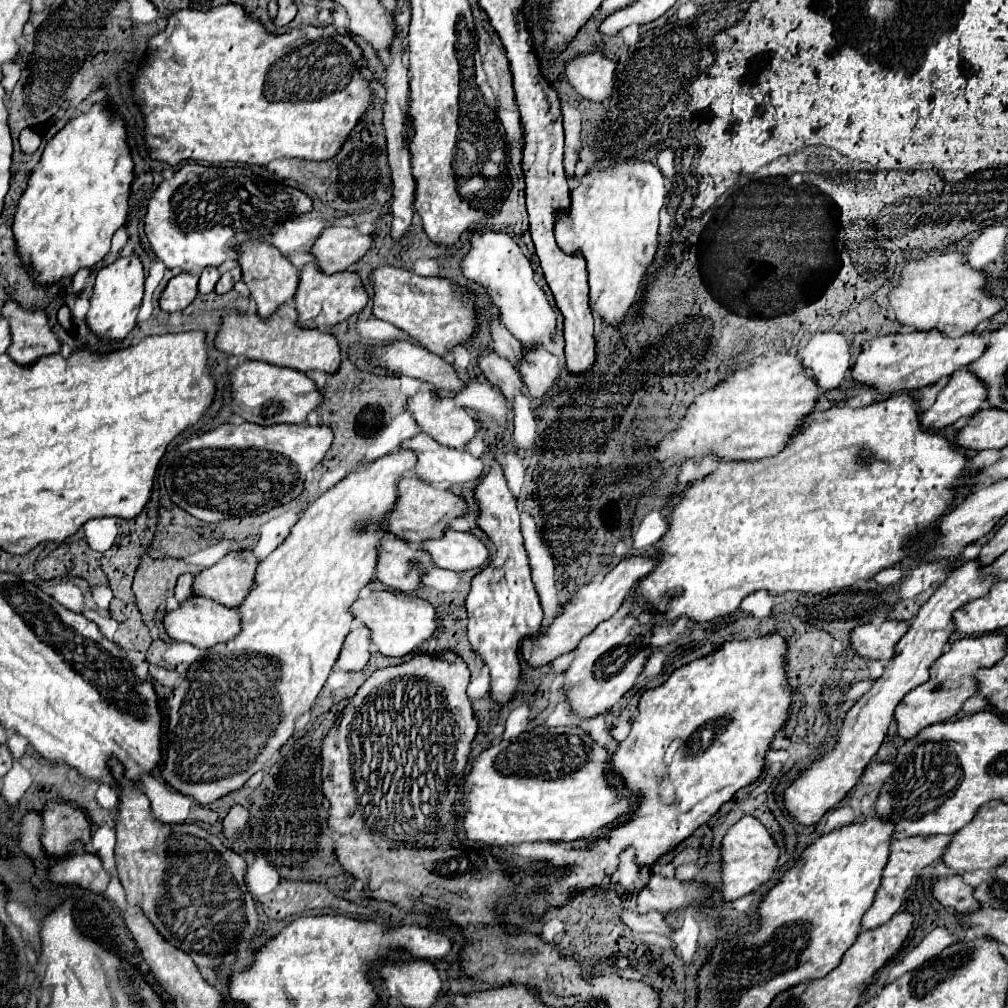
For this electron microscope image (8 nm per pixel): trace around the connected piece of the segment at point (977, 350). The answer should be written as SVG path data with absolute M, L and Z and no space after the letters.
M937 330L931 332L905 332L905 334L889 334L867 340L861 346L861 354L851 370L851 378L857 384L871 386L879 392L879 396L893 392L909 392L919 390L923 386L935 384L943 376L951 376L953 372L969 366L985 352L985 336L971 332L961 338L949 338Z

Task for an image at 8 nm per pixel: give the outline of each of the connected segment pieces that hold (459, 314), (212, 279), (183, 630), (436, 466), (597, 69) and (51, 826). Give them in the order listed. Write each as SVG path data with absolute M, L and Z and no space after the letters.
M379 266L369 274L373 284L373 316L391 322L419 346L443 356L475 334L475 294L445 278L423 278L395 266Z
M213 266L205 268L205 270L201 272L201 278L199 278L199 292L201 292L201 294L213 292L213 290L215 290L215 284L217 284L217 280L219 280L219 276L221 276L221 272L219 272L217 268L213 268Z
M191 596L185 602L181 602L177 610L167 612L163 618L163 626L165 626L165 632L171 640L189 642L195 648L211 648L219 642L227 642L227 640L235 638L239 634L237 630L241 628L237 610L225 608L223 604L217 604L217 602L203 598L203 596Z
M417 434L399 444L401 450L413 450L417 456L417 466L413 468L419 480L427 484L439 482L473 482L483 474L483 462L465 450L455 450L439 446L427 434Z
M601 52L577 56L567 64L571 86L591 102L605 102L613 90L615 64Z
M47 802L43 812L41 844L49 858L61 858L71 852L71 844L81 840L89 844L91 824L83 810L73 808L65 802Z

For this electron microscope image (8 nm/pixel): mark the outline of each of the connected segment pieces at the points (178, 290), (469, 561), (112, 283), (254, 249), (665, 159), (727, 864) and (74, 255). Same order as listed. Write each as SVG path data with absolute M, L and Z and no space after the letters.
M181 272L179 276L171 278L159 300L161 310L165 312L185 310L197 296L197 278L199 276L191 272Z
M449 528L439 540L421 542L419 548L433 556L435 566L455 572L481 568L489 558L485 544L477 536L467 532L455 532Z
M135 254L119 258L113 264L101 268L97 272L93 294L89 298L89 302L91 302L91 308L87 312L89 330L93 334L97 334L99 338L107 338L111 342L121 342L135 326L135 318L137 318L141 298L143 298L143 282L145 282L143 264Z
M249 242L249 244L241 244L241 248L237 248L237 262L241 266L243 272L243 282L247 284L251 296L257 302L257 312L261 318L271 316L277 306L291 302L295 292L297 292L297 282L299 282L299 270L269 242Z
M673 150L659 152L659 168L669 182L675 182L675 154L673 154Z
M745 816L737 824L733 824L721 842L721 870L719 870L721 872L721 886L719 886L721 902L737 900L753 892L761 884L765 884L775 872L777 858L779 858L779 848L757 818Z
M95 104L87 114L79 116L79 118L73 118L63 130L57 132L55 138L49 140L43 156L41 156L41 162L33 168L31 172L31 178L29 178L29 186L27 190L23 192L19 204L17 204L17 210L15 210L15 220L13 220L13 236L15 236L15 250L19 254L19 260L23 266L29 266L37 278L33 278L37 284L55 284L63 278L73 278L77 274L79 268L91 268L93 264L101 262L105 258L105 254L109 252L109 246L111 246L111 238L113 234L125 224L125 218L127 218L127 212L129 212L129 192L131 192L131 180L133 180L133 160L131 160L131 154L129 154L129 148L127 148L127 142L125 142L125 126L123 126L123 120L121 118L115 118L111 114L109 108L103 108L99 104Z

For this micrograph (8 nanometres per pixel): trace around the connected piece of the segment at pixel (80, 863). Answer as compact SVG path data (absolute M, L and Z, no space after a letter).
M75 854L49 868L49 882L63 886L79 886L91 892L105 892L109 874L103 870L103 862L93 854Z

